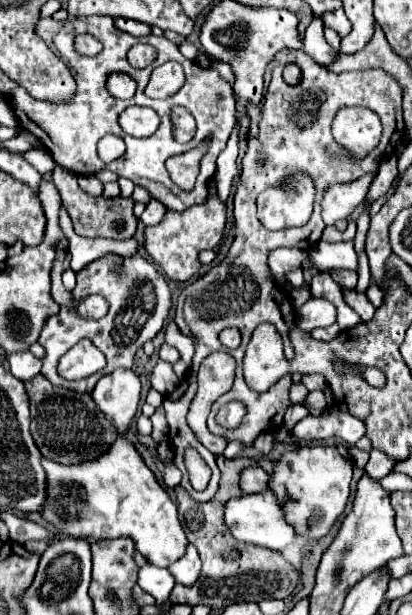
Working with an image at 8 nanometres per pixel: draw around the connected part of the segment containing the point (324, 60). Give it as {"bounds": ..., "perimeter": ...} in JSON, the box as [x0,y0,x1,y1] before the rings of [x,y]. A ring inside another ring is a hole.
{"bounds":[304,20,340,66],"perimeter":[[[312,20],[312,24],[306,28],[306,36],[304,36],[304,52],[310,54],[316,62],[320,62],[322,66],[328,66],[332,64],[340,54],[338,50],[334,50],[326,40],[324,40],[324,34],[322,34],[322,28],[324,24],[320,20]]]}

